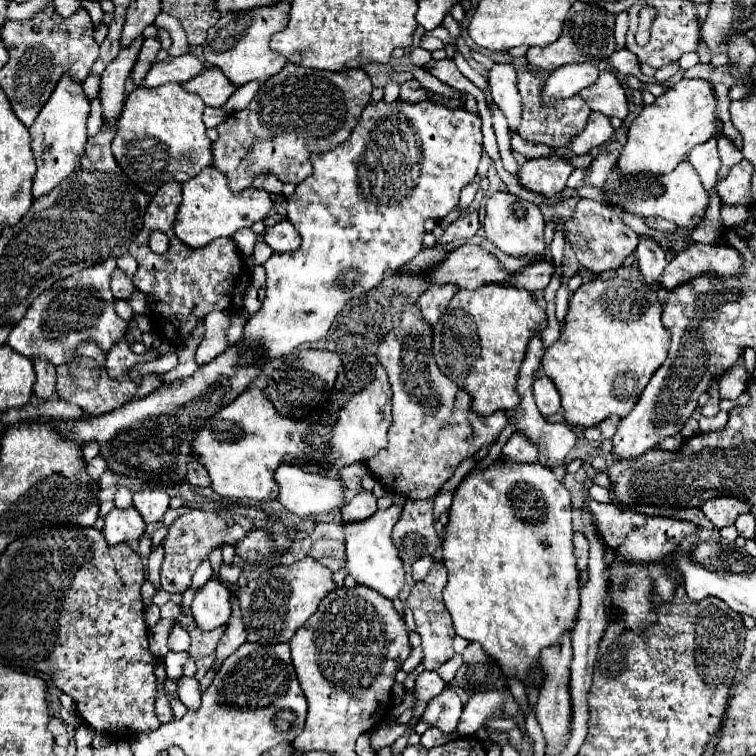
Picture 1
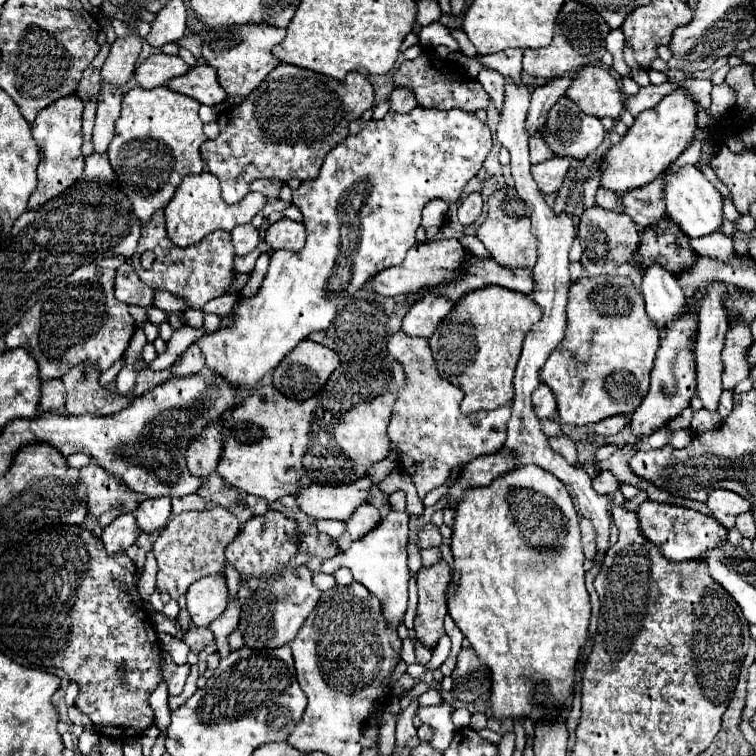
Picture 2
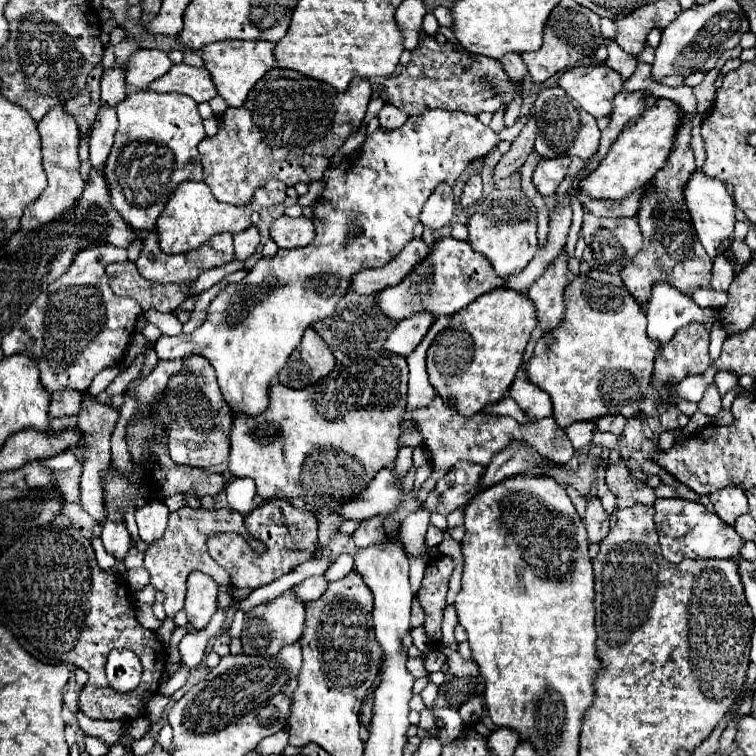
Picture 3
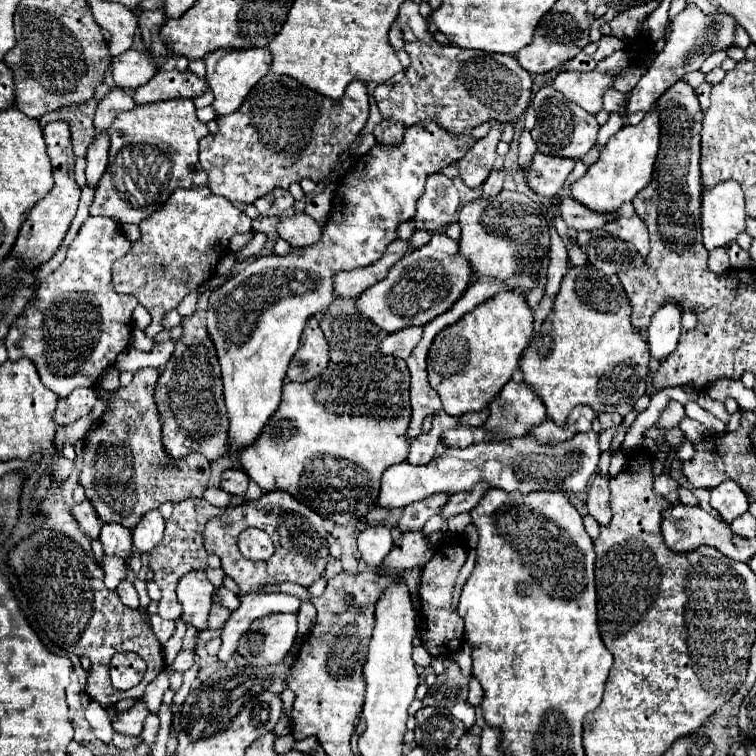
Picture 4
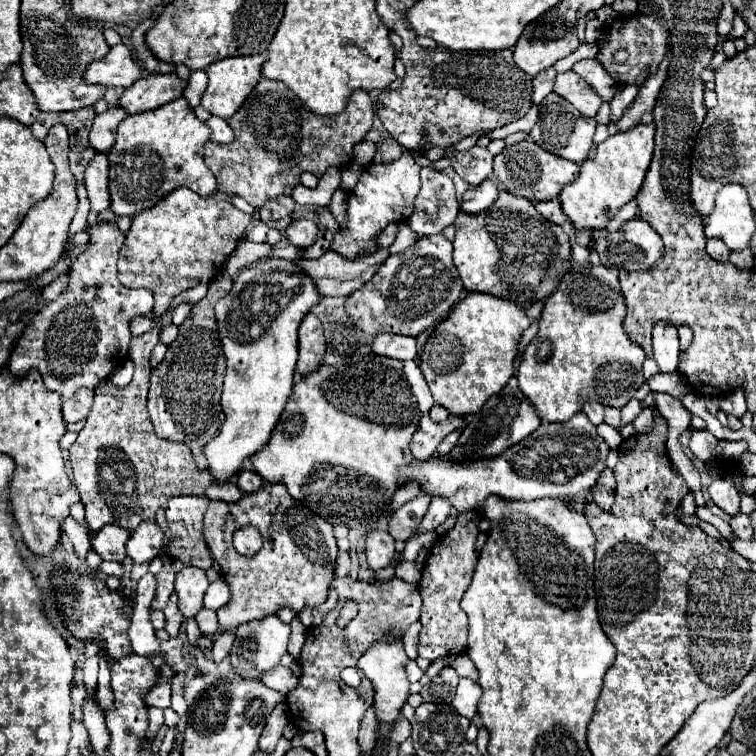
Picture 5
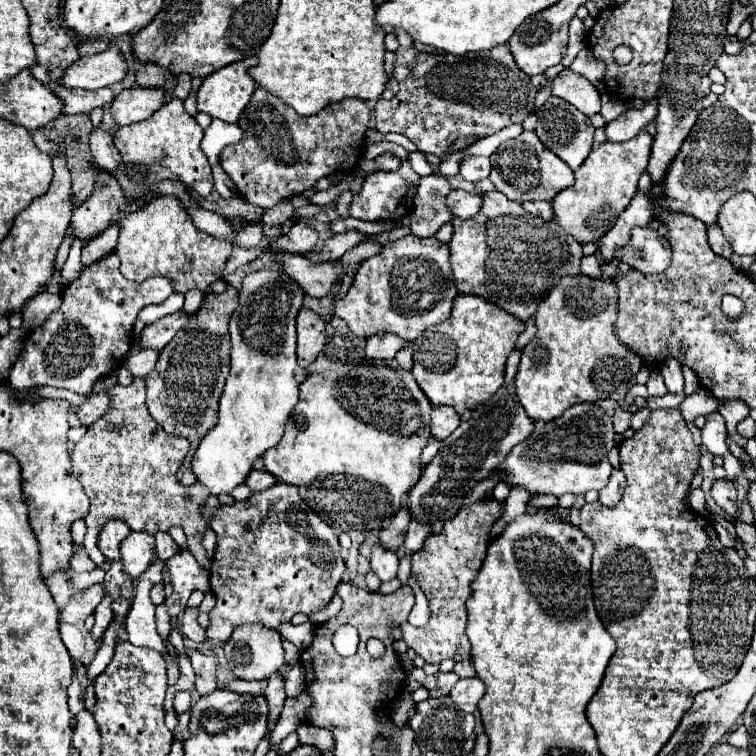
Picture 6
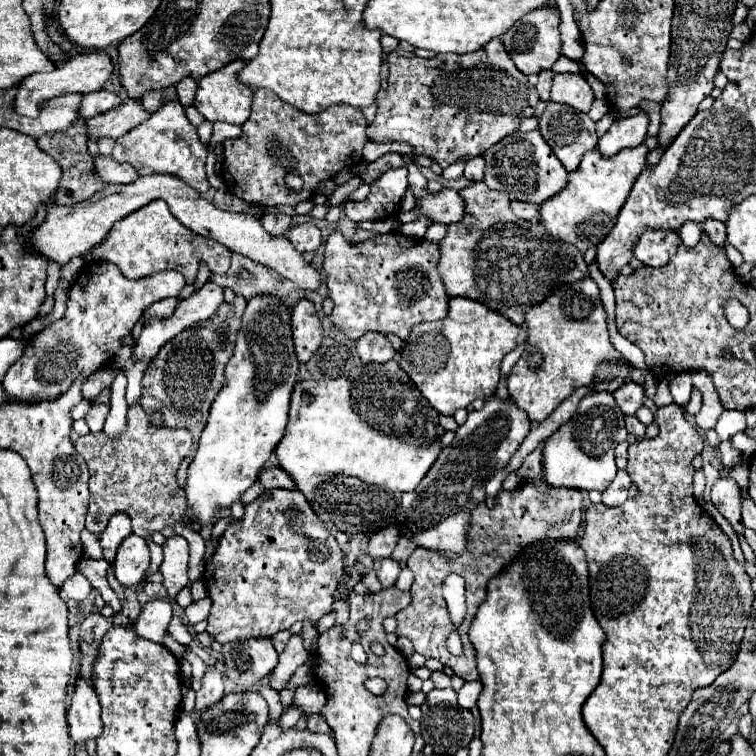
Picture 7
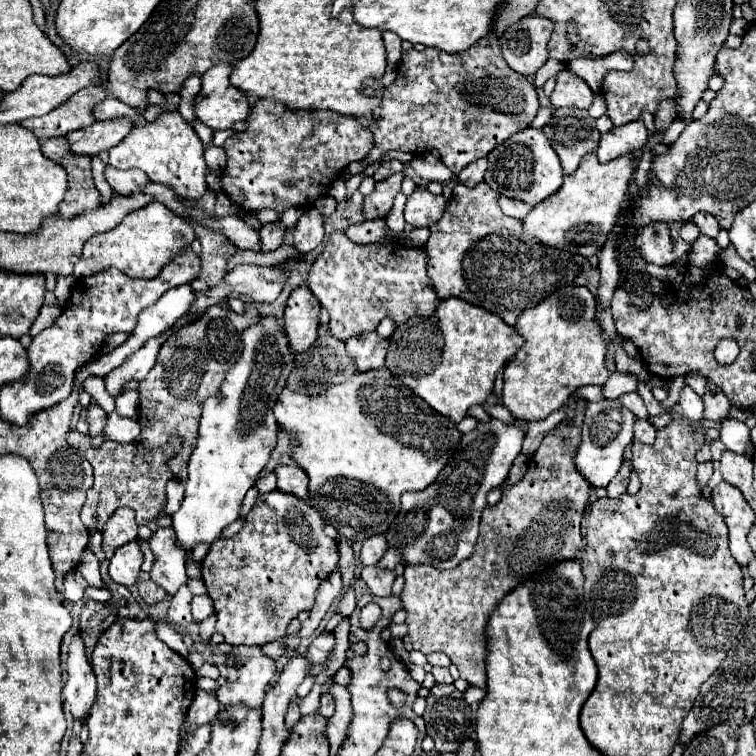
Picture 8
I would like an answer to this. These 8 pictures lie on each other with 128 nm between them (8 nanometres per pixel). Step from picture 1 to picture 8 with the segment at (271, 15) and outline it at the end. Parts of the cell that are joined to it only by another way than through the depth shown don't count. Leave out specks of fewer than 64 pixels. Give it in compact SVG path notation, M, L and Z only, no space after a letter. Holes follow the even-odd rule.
M232 64L212 66L202 76L202 88L194 98L196 116L212 130L232 128L232 124L246 120L250 114L246 94L230 84L230 72Z

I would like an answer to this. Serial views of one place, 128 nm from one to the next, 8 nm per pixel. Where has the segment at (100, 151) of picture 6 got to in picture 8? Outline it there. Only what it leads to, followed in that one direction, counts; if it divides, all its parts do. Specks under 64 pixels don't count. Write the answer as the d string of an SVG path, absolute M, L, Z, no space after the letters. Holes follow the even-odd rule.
M106 166L104 176L106 176L108 184L112 186L112 190L122 194L122 196L124 194L128 196L134 190L138 190L138 188L142 188L142 186L146 186L150 182L146 178L146 174L142 170L136 170L136 168L132 168L132 170L116 170L112 166Z

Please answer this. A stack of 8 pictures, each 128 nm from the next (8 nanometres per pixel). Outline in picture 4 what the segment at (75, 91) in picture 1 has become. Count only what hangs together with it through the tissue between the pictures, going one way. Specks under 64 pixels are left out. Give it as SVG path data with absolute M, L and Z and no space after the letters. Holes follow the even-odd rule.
M58 120L58 122L50 122L44 126L44 140L48 146L48 156L52 162L52 174L54 174L54 188L40 200L36 202L36 206L30 210L20 236L12 248L14 256L22 256L26 268L32 268L36 264L44 264L48 262L54 252L58 250L64 234L70 228L70 222L76 216L76 208L78 208L78 200L80 200L80 186L76 184L74 178L74 152L72 152L72 142L70 142L70 130L68 124Z

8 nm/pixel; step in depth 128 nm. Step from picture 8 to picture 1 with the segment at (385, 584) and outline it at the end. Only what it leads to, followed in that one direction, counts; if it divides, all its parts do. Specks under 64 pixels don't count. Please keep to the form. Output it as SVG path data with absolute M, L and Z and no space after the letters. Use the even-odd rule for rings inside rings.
M358 492L344 508L342 508L342 522L358 522L366 520L376 512L376 496L372 492Z

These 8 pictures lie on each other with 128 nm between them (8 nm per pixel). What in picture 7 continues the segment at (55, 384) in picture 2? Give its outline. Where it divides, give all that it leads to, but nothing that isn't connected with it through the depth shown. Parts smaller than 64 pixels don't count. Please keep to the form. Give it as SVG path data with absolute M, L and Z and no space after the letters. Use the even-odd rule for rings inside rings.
M92 404L86 414L86 424L90 426L90 432L100 432L106 420L106 410L110 410L108 404Z

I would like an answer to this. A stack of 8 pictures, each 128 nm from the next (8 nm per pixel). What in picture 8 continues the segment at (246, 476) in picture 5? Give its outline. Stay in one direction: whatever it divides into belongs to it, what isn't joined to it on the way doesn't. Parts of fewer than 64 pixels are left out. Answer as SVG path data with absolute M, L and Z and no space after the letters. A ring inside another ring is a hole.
M296 464L292 466L276 466L274 474L278 478L278 490L294 494L302 500L308 498L308 476L304 476L304 470L300 470Z

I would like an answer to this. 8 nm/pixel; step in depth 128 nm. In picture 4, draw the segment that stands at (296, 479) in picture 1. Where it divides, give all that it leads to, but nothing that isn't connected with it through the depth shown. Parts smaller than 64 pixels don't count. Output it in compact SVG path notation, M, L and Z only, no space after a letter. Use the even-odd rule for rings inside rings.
M594 430L580 432L568 442L558 444L538 444L534 438L510 438L510 440L490 440L464 450L448 448L440 458L432 460L426 466L412 466L400 462L384 470L380 480L380 500L378 508L394 510L404 508L412 502L418 502L426 496L440 492L466 492L472 490L476 482L488 482L492 488L502 488L506 492L520 490L572 490L580 492L586 488L590 476L598 470L600 448L598 434Z

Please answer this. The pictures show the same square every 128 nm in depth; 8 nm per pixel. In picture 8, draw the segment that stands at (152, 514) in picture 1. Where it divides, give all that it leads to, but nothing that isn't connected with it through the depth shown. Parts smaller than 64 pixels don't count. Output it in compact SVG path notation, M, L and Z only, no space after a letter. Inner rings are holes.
M132 540L116 550L116 554L110 560L108 574L116 584L132 586L138 580L142 562L144 562L144 554L140 550L140 542Z

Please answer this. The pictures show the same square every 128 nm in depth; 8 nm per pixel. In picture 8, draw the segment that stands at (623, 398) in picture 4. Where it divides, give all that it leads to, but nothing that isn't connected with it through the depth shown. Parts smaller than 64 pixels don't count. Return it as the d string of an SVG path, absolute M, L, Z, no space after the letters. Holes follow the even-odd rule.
M570 286L548 296L538 306L518 316L518 332L524 336L522 350L504 370L502 402L514 418L544 420L560 410L570 394L588 384L602 386L610 376L606 368L606 338L596 322L596 298L584 286Z

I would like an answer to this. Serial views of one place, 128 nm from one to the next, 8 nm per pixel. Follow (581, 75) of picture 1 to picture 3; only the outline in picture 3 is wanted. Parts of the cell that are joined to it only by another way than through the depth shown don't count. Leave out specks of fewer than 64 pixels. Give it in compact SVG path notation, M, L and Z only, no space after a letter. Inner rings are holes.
M530 114L526 126L520 130L516 140L512 142L512 148L498 162L498 166L494 170L494 182L498 182L522 168L528 154L534 150L534 140L536 140L536 114Z

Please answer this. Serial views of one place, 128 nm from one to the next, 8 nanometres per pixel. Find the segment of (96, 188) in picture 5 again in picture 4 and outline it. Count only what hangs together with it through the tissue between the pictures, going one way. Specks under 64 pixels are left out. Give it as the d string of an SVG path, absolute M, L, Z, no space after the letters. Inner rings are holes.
M96 134L92 144L88 146L86 158L88 158L88 166L86 166L86 180L88 184L98 184L98 180L102 178L104 170L106 170L106 162L108 162L108 148L110 148L110 136L108 134Z

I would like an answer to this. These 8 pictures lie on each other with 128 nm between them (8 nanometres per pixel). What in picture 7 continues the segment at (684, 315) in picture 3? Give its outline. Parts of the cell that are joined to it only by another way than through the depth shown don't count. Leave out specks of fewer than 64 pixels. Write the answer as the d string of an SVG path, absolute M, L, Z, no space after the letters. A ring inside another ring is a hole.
M680 374L680 376L674 376L674 378L668 382L668 386L670 386L670 394L672 394L674 402L684 408L684 406L688 404L688 400L690 400L692 380L690 380L686 374Z

